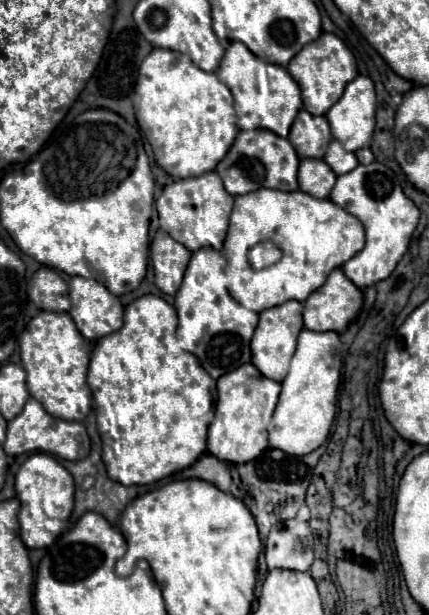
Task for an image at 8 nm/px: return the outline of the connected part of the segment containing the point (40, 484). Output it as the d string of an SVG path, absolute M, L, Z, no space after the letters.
M34 453L24 461L16 473L16 497L20 499L20 537L28 549L40 549L54 543L62 533L72 507L74 507L74 481L72 475L50 455Z

